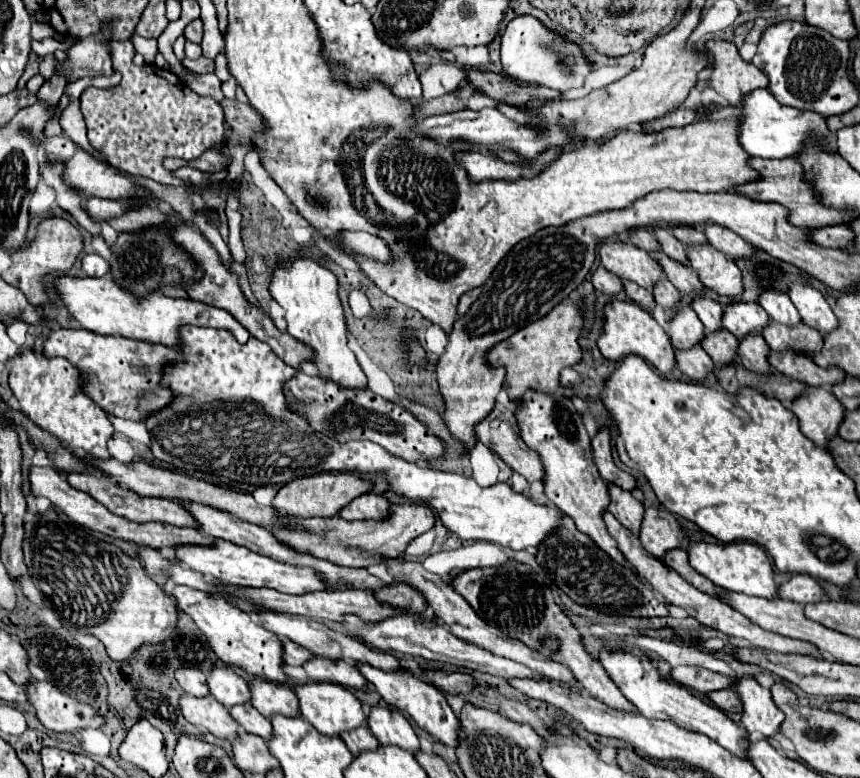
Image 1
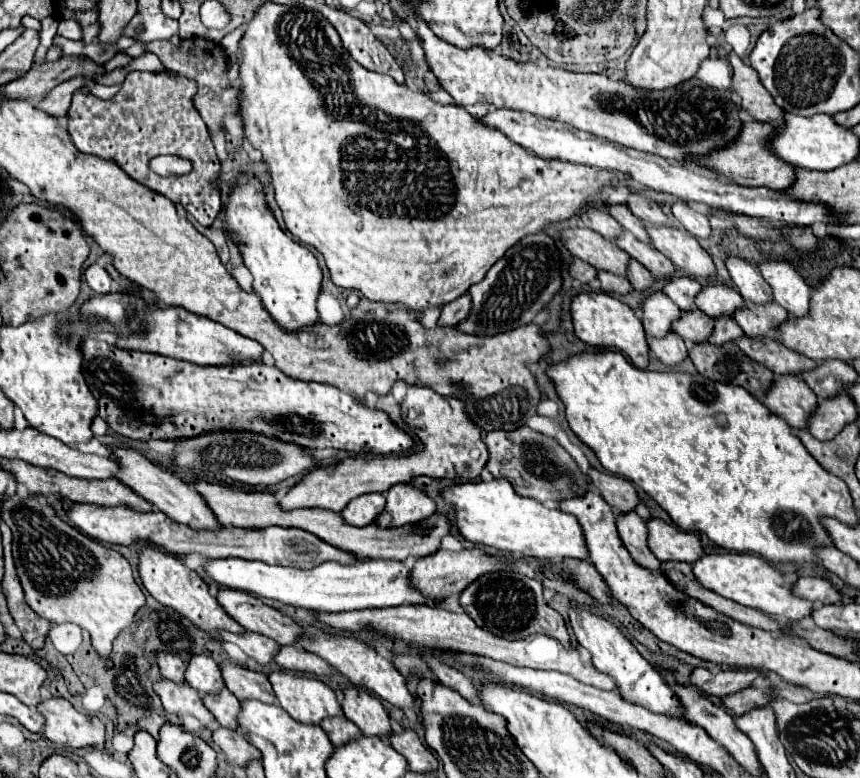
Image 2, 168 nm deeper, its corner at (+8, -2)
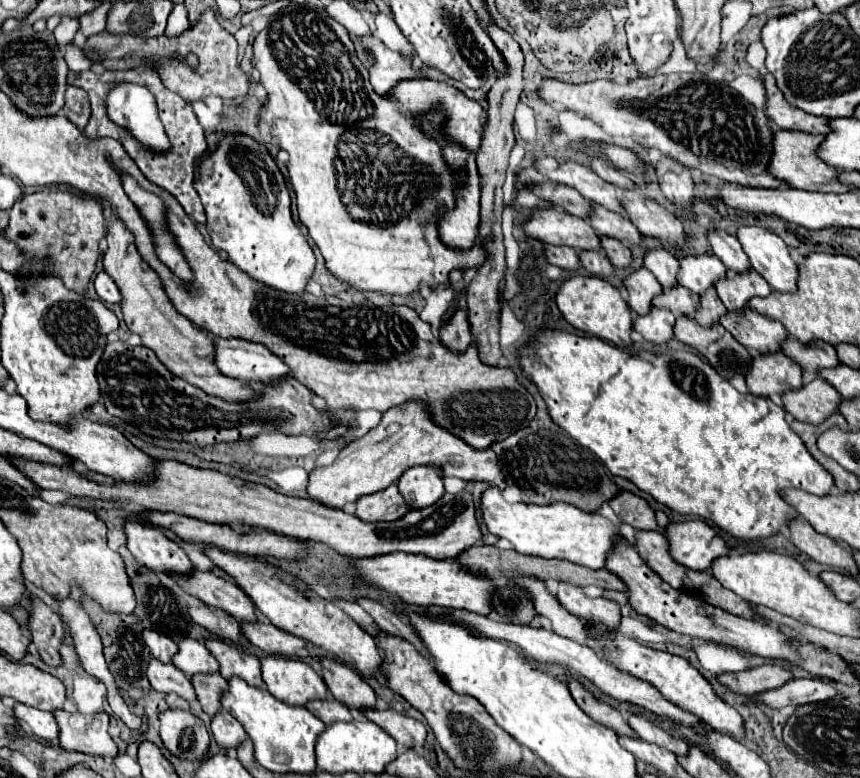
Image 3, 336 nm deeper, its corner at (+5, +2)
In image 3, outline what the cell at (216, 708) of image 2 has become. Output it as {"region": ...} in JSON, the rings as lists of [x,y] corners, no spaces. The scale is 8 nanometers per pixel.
{"region":[[[213,673],[213,675],[193,675],[191,683],[193,683],[195,695],[201,703],[201,709],[209,717],[213,717],[221,709],[219,699],[221,699],[221,693],[227,687],[227,681],[219,673]]]}

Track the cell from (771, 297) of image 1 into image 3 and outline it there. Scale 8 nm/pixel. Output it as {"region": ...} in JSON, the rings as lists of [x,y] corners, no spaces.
{"region":[[[711,229],[711,231],[707,231],[707,239],[711,245],[711,251],[725,263],[727,269],[731,269],[735,273],[743,273],[743,271],[751,269],[749,257],[741,249],[741,243],[737,241],[737,237],[729,235],[723,229]]]}

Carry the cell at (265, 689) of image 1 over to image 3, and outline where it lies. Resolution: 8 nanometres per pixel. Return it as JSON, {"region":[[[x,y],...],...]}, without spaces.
{"region":[[[207,637],[205,647],[219,661],[219,673],[225,679],[229,679],[231,675],[237,675],[253,687],[263,687],[265,685],[263,679],[261,679],[261,663],[255,655],[251,655],[251,653],[247,653],[247,651],[235,647],[235,645],[213,639],[213,637]]]}

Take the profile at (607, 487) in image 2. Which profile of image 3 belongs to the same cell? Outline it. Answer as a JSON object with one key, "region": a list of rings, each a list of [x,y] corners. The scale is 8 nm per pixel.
{"region":[[[621,491],[615,499],[609,501],[613,513],[627,525],[631,525],[633,529],[639,531],[659,531],[665,533],[665,529],[661,529],[655,521],[655,513],[649,507],[649,503],[633,493]]]}

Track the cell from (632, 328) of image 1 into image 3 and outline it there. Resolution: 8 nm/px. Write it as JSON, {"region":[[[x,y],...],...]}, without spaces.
{"region":[[[573,275],[563,281],[555,295],[555,303],[563,317],[579,331],[599,337],[603,341],[609,341],[619,347],[631,347],[631,333],[633,333],[633,315],[629,311],[629,305],[621,297],[619,289],[615,289],[611,283],[599,277],[583,277],[583,275]]]}

